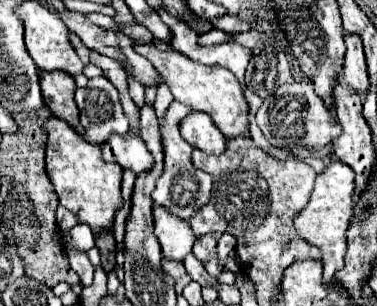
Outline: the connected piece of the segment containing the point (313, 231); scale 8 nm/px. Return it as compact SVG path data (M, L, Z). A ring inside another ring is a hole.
M329 160L329 164L325 166L325 170L321 174L317 174L315 178L315 188L311 192L311 198L307 202L307 206L303 210L297 212L295 218L295 226L299 230L299 234L311 242L313 246L317 246L323 254L323 282L329 284L333 282L333 276L337 270L341 270L343 266L343 258L347 252L347 240L345 240L345 232L349 226L349 218L353 214L353 193L355 184L353 184L353 170L349 166L345 166L341 160Z

